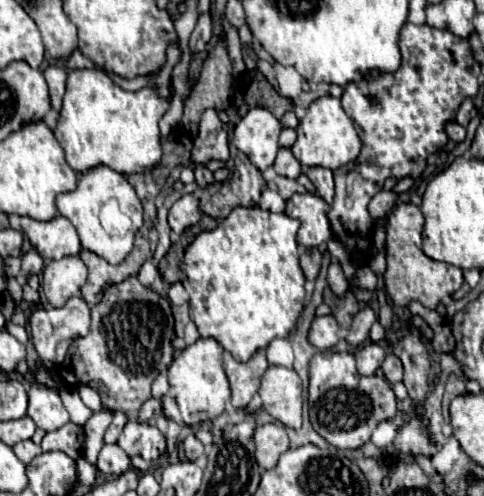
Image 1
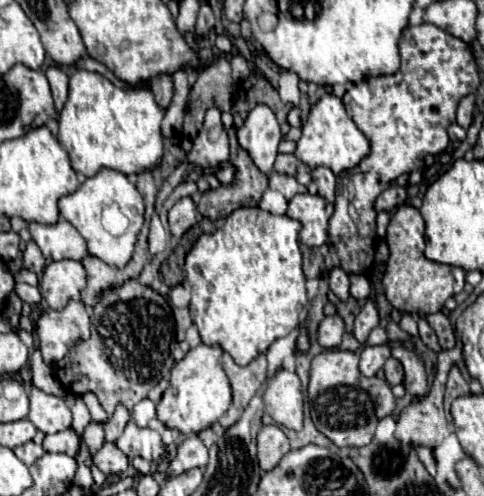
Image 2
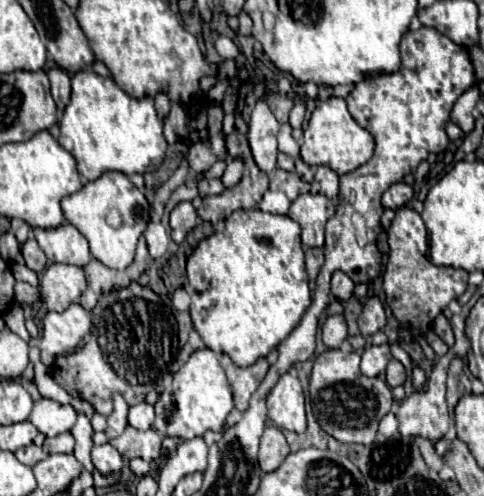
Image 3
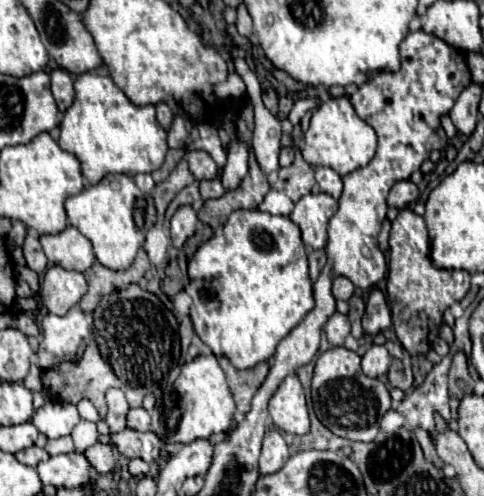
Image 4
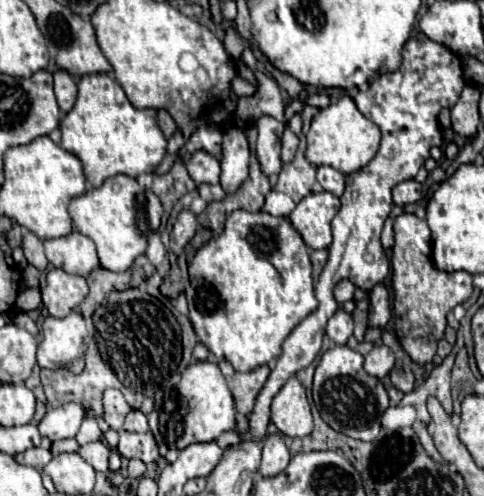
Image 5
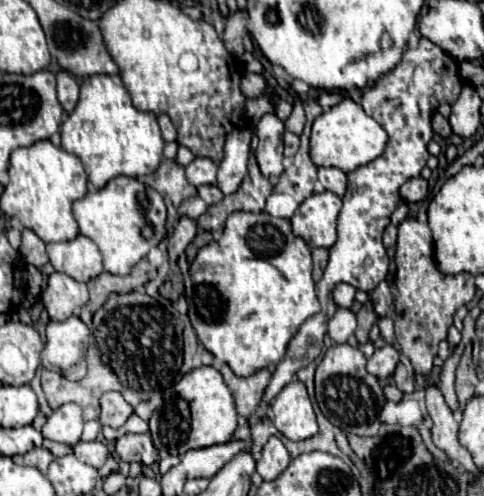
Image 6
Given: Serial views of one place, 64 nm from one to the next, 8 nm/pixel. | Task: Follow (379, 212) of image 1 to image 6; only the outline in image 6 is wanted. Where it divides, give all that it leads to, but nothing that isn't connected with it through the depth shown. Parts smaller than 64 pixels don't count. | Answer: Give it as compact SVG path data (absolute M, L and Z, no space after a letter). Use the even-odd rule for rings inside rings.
M412 178L400 186L400 198L406 204L420 202L426 196L426 192L428 192L428 182L424 178Z

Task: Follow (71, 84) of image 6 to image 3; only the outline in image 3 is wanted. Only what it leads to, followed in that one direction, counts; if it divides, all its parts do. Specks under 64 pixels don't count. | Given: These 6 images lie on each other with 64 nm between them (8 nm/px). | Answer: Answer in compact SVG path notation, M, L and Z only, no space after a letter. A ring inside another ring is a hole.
M52 68L52 70L48 70L48 78L50 78L54 102L56 102L58 110L62 112L70 100L70 76L62 68Z

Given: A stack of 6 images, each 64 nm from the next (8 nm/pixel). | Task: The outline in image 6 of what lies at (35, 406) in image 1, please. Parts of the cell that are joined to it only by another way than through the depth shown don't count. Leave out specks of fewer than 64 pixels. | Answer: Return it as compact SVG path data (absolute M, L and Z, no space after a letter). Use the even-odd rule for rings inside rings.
M62 404L48 416L46 424L42 426L42 436L54 442L74 446L80 440L82 426L82 408L78 404Z

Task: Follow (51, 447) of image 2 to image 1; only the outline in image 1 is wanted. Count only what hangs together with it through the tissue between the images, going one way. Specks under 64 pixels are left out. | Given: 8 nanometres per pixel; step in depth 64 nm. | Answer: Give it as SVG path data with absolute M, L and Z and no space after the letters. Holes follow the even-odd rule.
M66 422L62 428L48 432L42 438L42 450L60 450L66 452L70 458L78 460L82 456L82 444L84 444L84 428L74 424L74 422Z

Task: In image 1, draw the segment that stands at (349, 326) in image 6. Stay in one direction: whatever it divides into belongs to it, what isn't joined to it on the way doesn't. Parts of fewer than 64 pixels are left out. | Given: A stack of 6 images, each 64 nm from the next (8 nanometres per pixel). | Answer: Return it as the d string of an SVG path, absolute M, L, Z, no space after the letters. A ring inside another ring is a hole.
M322 316L322 318L314 318L310 324L310 332L308 332L308 342L312 346L316 346L318 350L328 350L338 342L338 322L334 320L334 316Z

